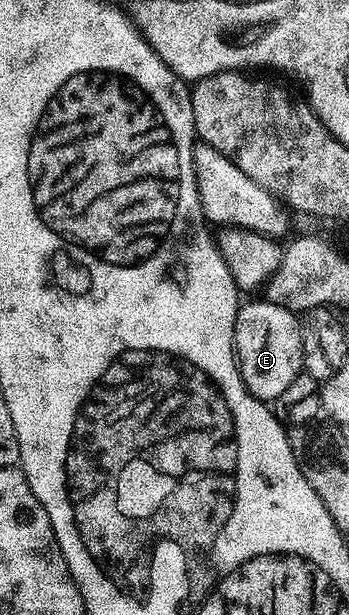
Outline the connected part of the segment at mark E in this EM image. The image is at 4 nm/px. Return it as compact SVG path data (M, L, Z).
M244 302L235 322L235 357L247 391L258 399L274 401L303 370L302 329L296 312L288 307Z

